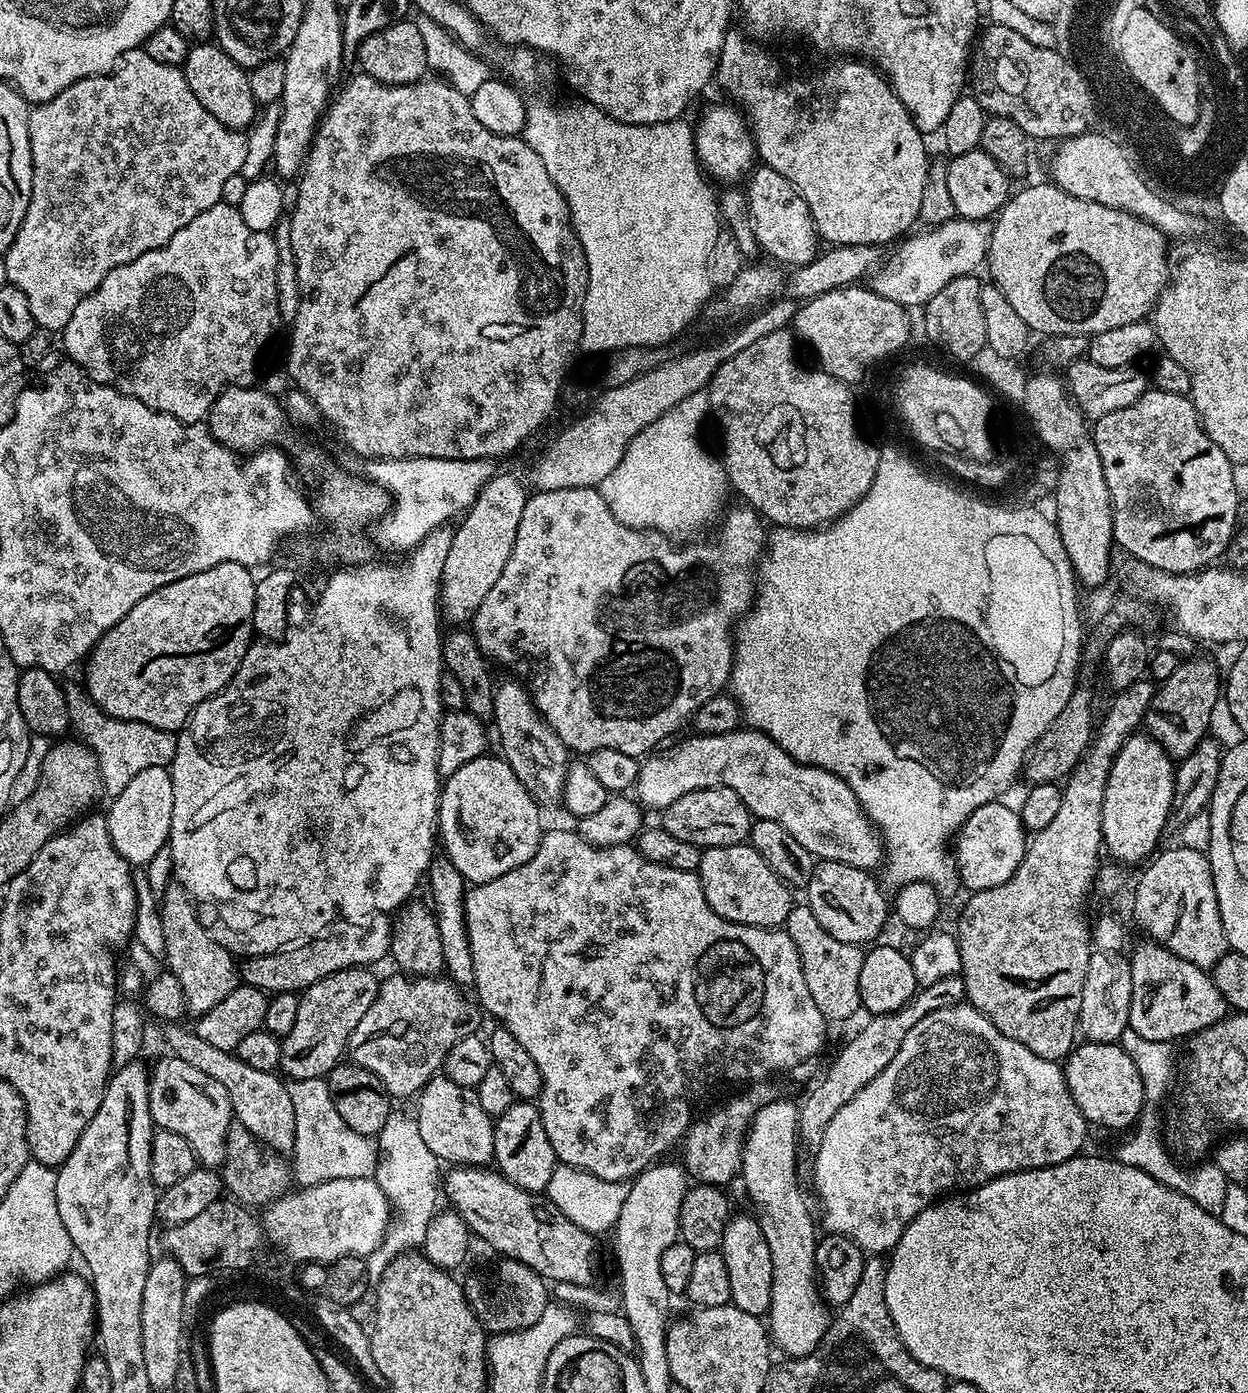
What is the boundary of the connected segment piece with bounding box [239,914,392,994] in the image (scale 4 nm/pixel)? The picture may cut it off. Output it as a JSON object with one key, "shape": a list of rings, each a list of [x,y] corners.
{"shape":[[[387,915],[371,917],[367,922],[358,920],[337,920],[321,934],[307,942],[297,942],[279,952],[247,957],[239,965],[240,979],[245,984],[261,988],[262,991],[303,993],[304,989],[322,982],[330,974],[347,968],[376,966],[383,956],[392,951],[392,920]]]}

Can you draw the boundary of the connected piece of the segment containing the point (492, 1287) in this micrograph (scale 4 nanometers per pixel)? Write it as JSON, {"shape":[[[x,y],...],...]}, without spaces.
{"shape":[[[497,1259],[493,1268],[476,1272],[463,1281],[464,1297],[480,1320],[485,1333],[517,1332],[529,1328],[542,1318],[542,1310],[550,1303],[550,1288],[544,1277],[521,1260]]]}

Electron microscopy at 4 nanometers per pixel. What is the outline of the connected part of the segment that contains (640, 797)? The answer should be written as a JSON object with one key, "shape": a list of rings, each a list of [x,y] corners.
{"shape":[[[741,726],[737,728],[735,732],[727,732],[726,734],[691,735],[692,736],[686,737],[685,740],[677,739],[675,742],[672,742],[677,742],[677,744],[672,744],[669,748],[661,747],[659,750],[653,751],[651,755],[641,763],[640,773],[634,785],[634,796],[645,809],[651,810],[651,808],[657,808],[657,810],[663,810],[670,806],[670,802],[678,802],[678,798],[682,798],[682,794],[690,794],[694,790],[702,790],[703,788],[729,788],[730,790],[734,790],[734,794],[738,794],[738,798],[742,798],[742,802],[746,802],[746,806],[752,811],[753,817],[761,820],[769,820],[770,822],[779,822],[799,844],[806,846],[806,850],[817,861],[833,860],[834,862],[846,862],[846,866],[858,866],[859,868],[869,870],[876,870],[879,864],[881,867],[881,865],[885,863],[886,853],[884,851],[884,842],[876,825],[868,819],[868,814],[865,812],[864,807],[858,802],[854,790],[850,790],[848,783],[838,774],[834,774],[830,770],[819,768],[813,764],[798,762],[793,756],[786,754],[786,750],[782,750],[782,746],[778,746],[778,742],[774,742],[774,738],[770,738],[765,732],[759,732],[756,728]]]}

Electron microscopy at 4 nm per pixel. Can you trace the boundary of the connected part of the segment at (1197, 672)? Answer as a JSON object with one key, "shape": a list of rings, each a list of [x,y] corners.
{"shape":[[[1185,659],[1156,689],[1156,694],[1144,714],[1143,727],[1147,735],[1168,751],[1173,761],[1184,760],[1201,740],[1209,735],[1212,711],[1222,700],[1222,672],[1212,660]]]}

